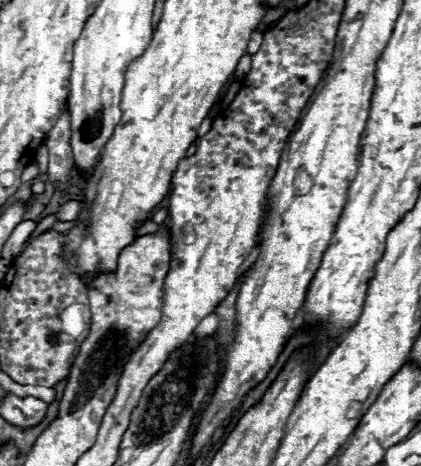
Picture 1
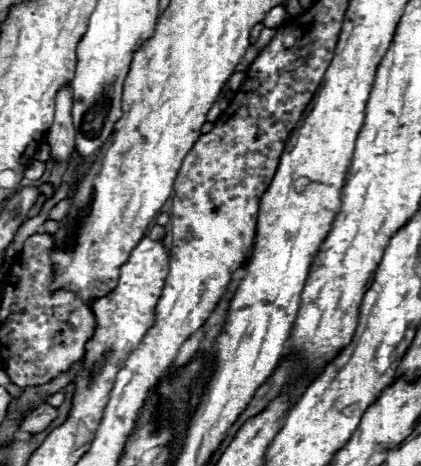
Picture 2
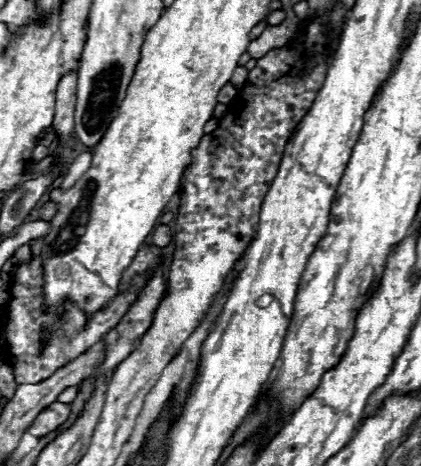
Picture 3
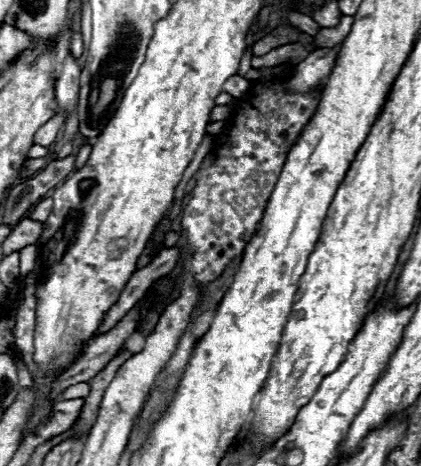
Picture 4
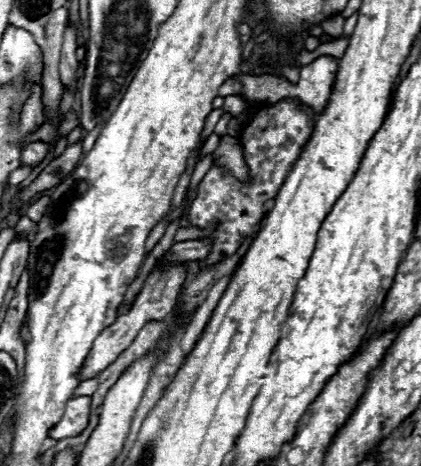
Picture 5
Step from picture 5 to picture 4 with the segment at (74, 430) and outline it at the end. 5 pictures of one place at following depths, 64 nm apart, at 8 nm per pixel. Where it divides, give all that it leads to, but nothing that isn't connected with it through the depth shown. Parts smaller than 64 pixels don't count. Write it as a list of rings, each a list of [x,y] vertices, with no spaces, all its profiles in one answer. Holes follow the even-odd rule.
[[[76,398],[76,400],[60,400],[56,402],[54,406],[54,416],[50,418],[50,422],[46,426],[40,426],[38,434],[48,440],[48,438],[54,438],[58,434],[64,434],[68,430],[74,428],[78,416],[80,416],[80,410],[82,410],[82,404],[84,404],[84,398]]]

